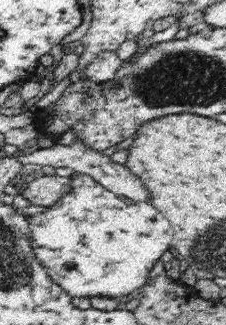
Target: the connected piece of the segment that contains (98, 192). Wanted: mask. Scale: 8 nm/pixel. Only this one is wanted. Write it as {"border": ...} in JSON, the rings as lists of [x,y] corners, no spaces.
{"border":[[[73,173],[71,191],[46,212],[27,217],[33,252],[48,276],[72,298],[122,297],[146,286],[151,270],[171,248],[173,230],[149,202],[121,200],[86,174]]]}

